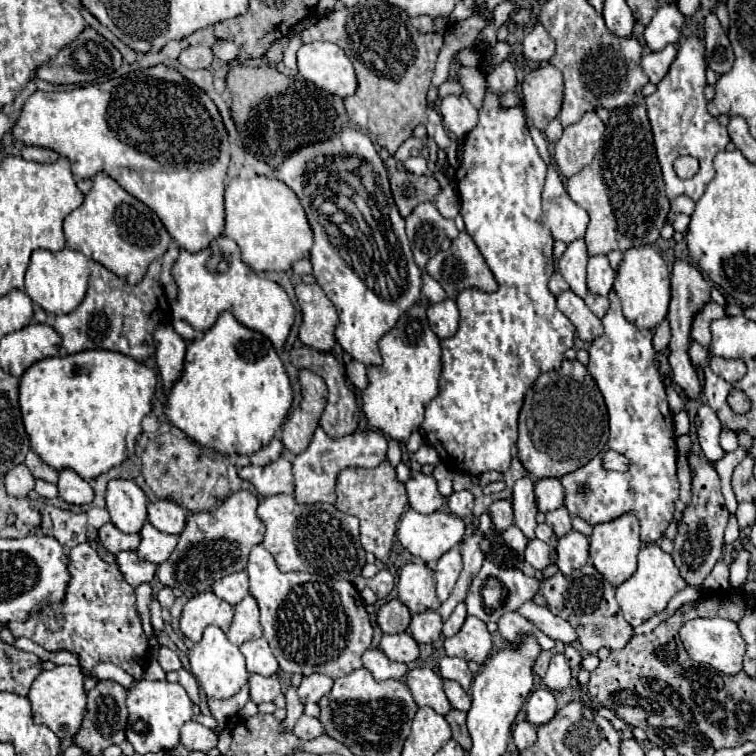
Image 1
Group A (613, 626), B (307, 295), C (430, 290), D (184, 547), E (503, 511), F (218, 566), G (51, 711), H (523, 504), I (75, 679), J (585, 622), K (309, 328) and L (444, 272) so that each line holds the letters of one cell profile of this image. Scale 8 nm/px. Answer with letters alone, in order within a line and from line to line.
A J
B K
C
D F
E
G I
H
L

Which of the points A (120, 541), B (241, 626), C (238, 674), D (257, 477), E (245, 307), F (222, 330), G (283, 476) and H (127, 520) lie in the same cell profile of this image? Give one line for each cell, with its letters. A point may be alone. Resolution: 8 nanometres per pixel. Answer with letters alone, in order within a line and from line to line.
A
B
C
D G
E
F
H

